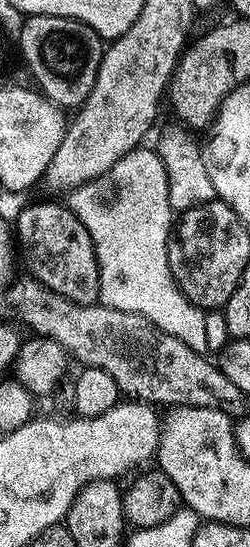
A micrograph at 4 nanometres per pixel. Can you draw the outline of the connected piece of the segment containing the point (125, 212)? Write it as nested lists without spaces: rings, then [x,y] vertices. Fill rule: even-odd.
[[[146,148],[133,149],[128,155],[121,157],[101,180],[88,181],[85,185],[71,188],[68,208],[76,214],[80,223],[84,223],[94,244],[100,275],[98,295],[101,304],[120,311],[132,311],[136,315],[144,315],[144,319],[160,327],[160,331],[176,335],[176,339],[180,339],[180,343],[188,343],[192,351],[205,354],[208,347],[208,339],[204,335],[207,310],[192,304],[174,281],[168,263],[168,247],[176,213],[168,203],[168,175],[164,171],[164,163],[153,148]]]

